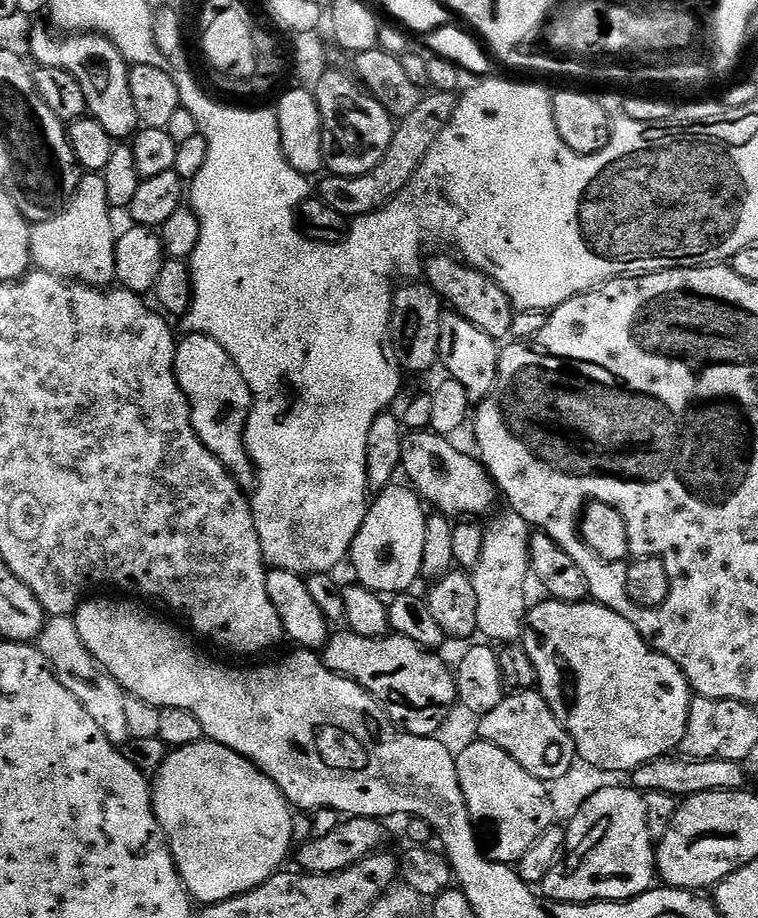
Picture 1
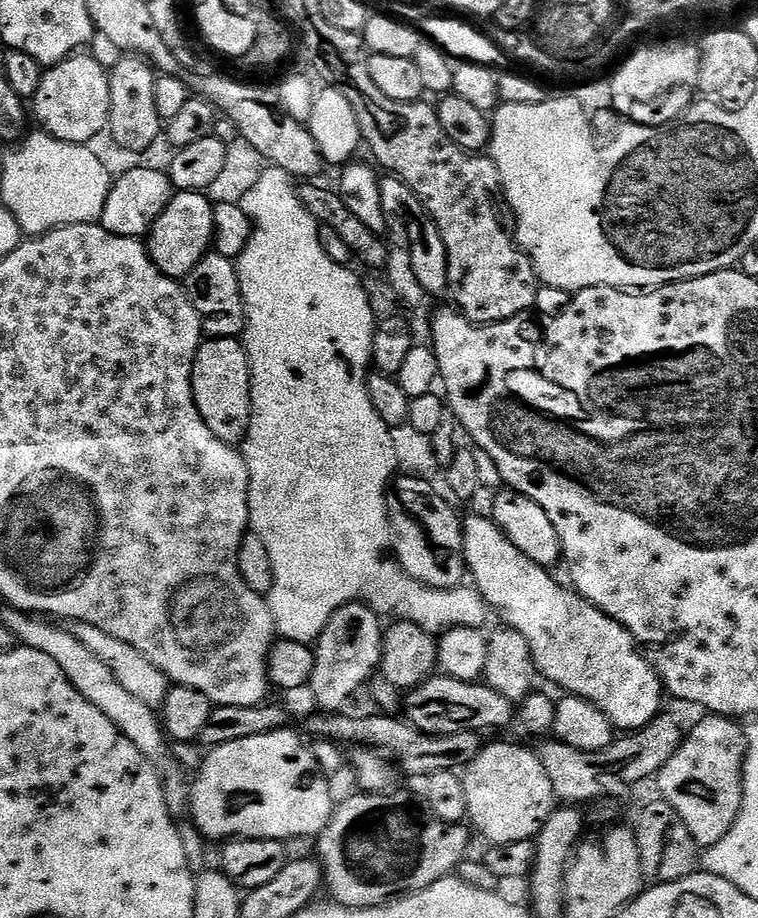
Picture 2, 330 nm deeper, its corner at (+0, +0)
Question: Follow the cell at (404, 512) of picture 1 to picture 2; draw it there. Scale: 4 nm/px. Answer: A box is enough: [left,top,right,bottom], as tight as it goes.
[310,604,384,714]

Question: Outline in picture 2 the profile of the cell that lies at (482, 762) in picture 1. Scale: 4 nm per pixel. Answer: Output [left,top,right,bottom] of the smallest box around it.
[463,744,558,845]

